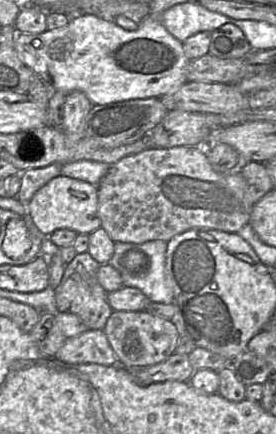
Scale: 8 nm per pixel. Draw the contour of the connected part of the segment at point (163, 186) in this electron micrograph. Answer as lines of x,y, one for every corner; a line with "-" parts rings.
202,146
147,148
140,153
128,155
111,165
97,187
101,227
114,242
168,242
175,235
192,228
237,233
250,220
251,207
246,203
246,182
242,174
240,171
233,174
216,172
209,163
208,152

